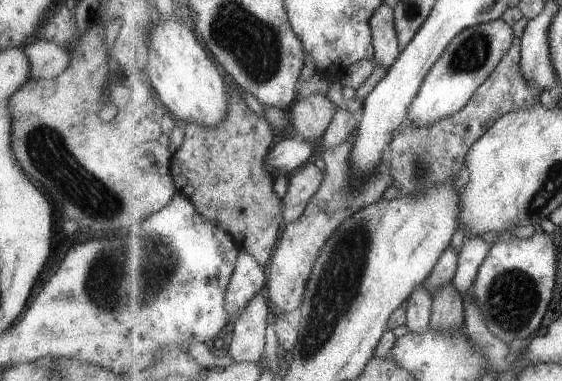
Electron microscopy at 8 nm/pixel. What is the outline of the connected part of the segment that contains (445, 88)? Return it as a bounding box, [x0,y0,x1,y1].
[410,18,516,128]

